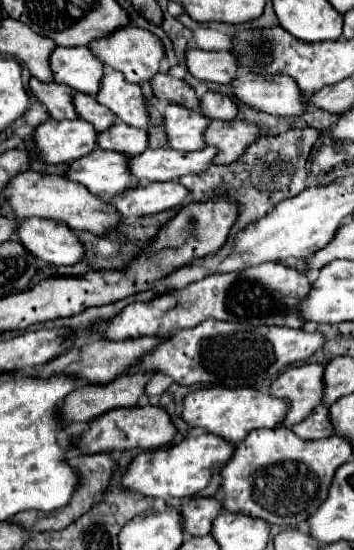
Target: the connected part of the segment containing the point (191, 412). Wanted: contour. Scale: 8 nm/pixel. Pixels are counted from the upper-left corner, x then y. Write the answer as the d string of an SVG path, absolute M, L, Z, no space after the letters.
M212 386L212 388L194 390L184 398L182 418L194 428L200 426L206 432L212 432L216 436L222 436L228 442L238 444L238 440L244 440L256 428L274 428L282 424L288 408L290 408L290 400L270 396L268 392L260 392L256 388Z

